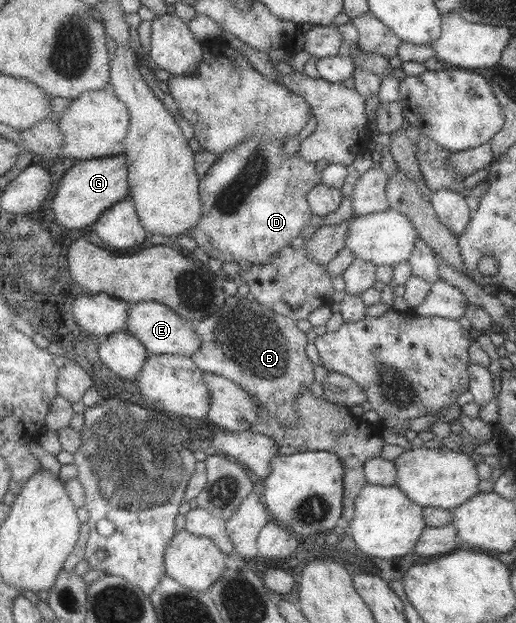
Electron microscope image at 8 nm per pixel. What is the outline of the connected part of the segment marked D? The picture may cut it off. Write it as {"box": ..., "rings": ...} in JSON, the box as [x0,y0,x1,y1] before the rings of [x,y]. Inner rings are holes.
{"box":[187,136,320,265],"rings":[[[246,136],[235,146],[218,154],[207,173],[199,179],[198,195],[202,214],[187,235],[210,259],[218,259],[222,264],[244,259],[250,264],[264,265],[274,252],[289,246],[290,240],[299,236],[302,227],[309,223],[311,212],[305,196],[310,189],[320,184],[320,175],[316,173],[315,165],[304,161],[298,152],[285,154],[283,144],[270,136]]]}

